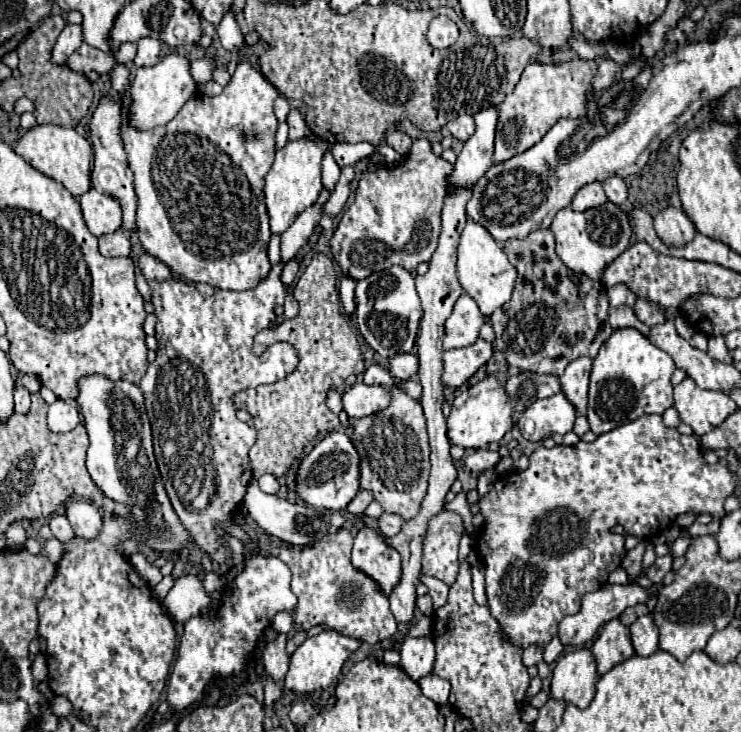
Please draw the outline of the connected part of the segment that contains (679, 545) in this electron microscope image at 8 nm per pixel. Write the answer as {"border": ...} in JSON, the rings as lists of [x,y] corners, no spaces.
{"border":[[[678,537],[674,541],[674,545],[670,547],[670,553],[674,557],[682,557],[682,555],[686,555],[686,549],[690,547],[690,543],[692,543],[692,537]]]}

